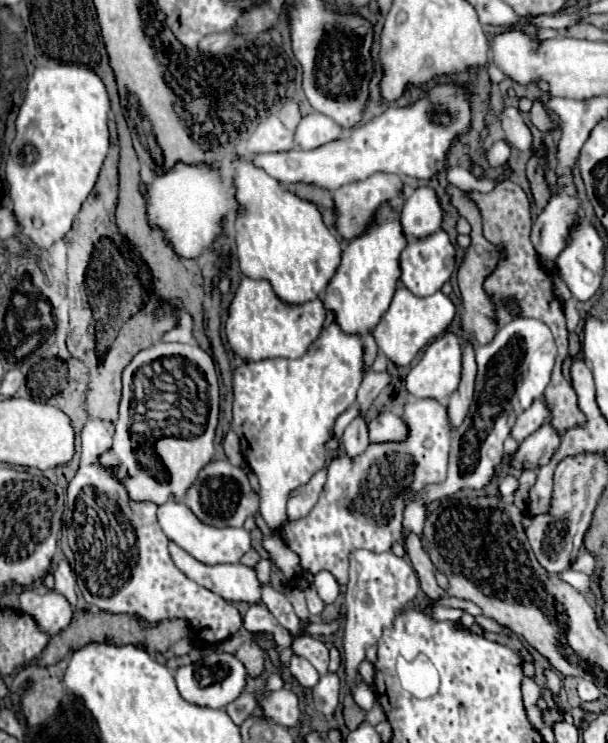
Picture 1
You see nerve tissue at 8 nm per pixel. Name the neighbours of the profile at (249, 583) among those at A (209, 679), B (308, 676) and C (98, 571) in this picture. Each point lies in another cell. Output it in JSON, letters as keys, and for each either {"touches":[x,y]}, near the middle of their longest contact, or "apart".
{"A":"apart","B":"apart","C":{"touches":[193,580]}}

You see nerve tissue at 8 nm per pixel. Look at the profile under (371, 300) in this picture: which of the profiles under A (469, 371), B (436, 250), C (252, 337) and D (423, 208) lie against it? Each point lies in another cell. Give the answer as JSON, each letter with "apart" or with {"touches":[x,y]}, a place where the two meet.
{"A":"apart","B":{"touches":[399,260]},"C":{"touches":[324,303]},"D":{"touches":[400,222]}}

